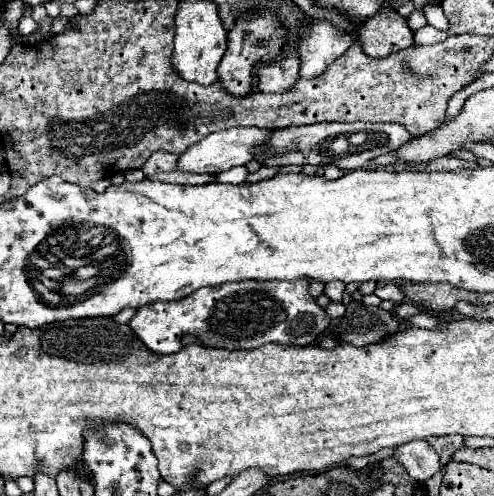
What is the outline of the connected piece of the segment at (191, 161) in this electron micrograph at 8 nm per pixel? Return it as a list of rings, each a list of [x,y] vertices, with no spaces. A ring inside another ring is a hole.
[[[229,128],[221,132],[213,132],[211,136],[205,136],[199,144],[193,144],[187,148],[185,154],[179,156],[179,170],[183,172],[195,172],[195,174],[219,174],[233,166],[247,164],[253,160],[253,150],[259,144],[267,144],[273,130],[267,128]]]

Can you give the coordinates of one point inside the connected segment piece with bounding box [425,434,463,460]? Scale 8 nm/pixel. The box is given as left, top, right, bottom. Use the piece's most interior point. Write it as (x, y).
(445, 445)

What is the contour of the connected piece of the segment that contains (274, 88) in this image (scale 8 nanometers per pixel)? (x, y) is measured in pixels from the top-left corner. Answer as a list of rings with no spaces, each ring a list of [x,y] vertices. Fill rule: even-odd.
[[[299,58],[277,60],[275,64],[259,68],[259,90],[261,92],[287,92],[299,80]]]

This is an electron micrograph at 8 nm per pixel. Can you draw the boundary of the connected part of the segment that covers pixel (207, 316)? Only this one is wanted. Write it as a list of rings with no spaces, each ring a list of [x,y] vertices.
[[[227,282],[223,286],[195,290],[183,300],[153,302],[135,312],[129,320],[131,330],[153,354],[179,352],[179,338],[183,334],[197,336],[209,348],[225,350],[253,350],[275,342],[283,346],[309,346],[329,326],[323,308],[307,292],[309,282]]]

